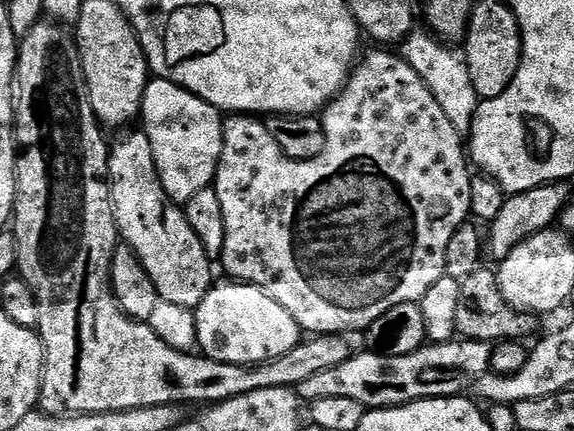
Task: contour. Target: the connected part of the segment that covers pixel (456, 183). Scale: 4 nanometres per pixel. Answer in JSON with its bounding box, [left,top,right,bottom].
[212,48,472,336]

